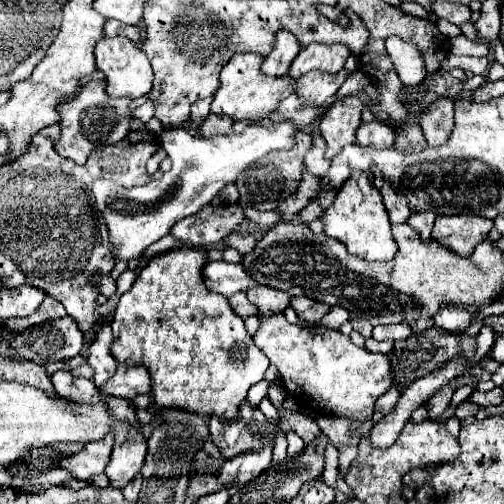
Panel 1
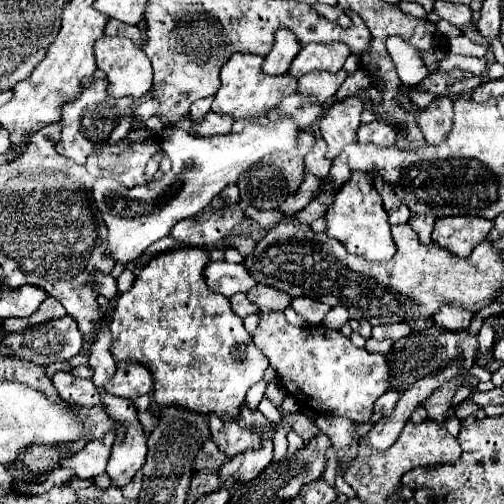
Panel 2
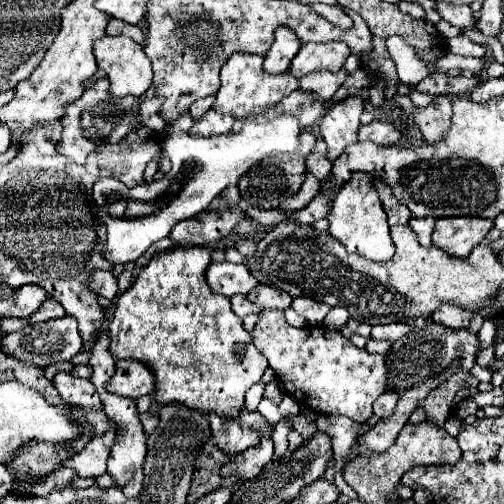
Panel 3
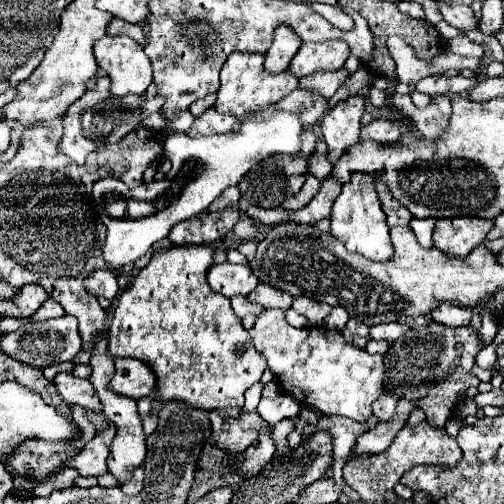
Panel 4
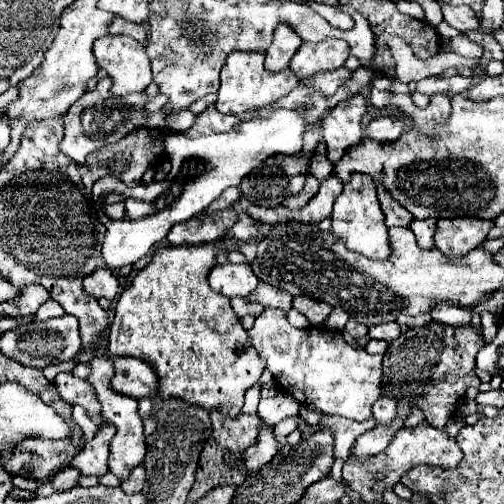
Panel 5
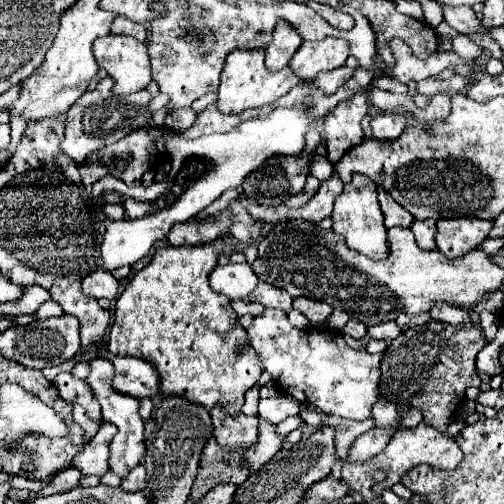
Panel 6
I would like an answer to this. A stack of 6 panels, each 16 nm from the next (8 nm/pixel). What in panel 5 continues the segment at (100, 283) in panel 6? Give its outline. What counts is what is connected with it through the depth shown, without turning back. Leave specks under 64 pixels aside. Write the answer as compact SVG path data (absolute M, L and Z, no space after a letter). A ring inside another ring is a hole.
M94 270L84 280L84 290L90 296L114 300L114 296L118 294L118 280L116 280L116 276L110 270Z

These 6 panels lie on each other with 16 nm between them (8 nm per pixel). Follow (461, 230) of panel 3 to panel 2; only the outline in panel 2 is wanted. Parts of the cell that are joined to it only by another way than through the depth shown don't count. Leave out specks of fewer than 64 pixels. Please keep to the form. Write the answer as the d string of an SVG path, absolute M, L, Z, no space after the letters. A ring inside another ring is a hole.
M442 216L436 218L432 240L448 252L466 258L482 240L486 240L492 226L492 220L480 216Z

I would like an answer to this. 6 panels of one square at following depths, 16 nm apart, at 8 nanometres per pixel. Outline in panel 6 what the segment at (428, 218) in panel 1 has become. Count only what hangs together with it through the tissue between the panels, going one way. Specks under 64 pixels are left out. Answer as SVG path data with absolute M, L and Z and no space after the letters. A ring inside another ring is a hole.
M414 220L412 222L412 232L416 236L416 242L420 248L424 250L432 250L436 248L436 242L434 242L434 234L436 234L436 220Z

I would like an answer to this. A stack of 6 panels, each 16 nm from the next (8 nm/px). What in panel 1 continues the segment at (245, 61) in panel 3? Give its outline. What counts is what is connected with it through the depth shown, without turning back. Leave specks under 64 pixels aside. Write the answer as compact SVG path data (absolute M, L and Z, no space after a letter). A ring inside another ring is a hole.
M258 54L232 56L232 60L220 72L220 88L214 94L212 114L230 116L234 122L236 120L258 122L258 120L268 118L278 108L278 104L294 92L292 78L288 78L288 76L270 78L270 76L260 72L260 64L262 64L262 56L258 56Z

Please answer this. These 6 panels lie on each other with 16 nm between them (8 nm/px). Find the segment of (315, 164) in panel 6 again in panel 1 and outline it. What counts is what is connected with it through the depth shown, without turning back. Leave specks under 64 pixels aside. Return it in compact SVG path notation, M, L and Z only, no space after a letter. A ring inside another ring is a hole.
M312 132L312 148L306 152L306 156L304 156L304 168L308 170L308 172L312 172L314 176L322 176L324 174L324 170L328 170L328 164L330 164L330 160L326 160L324 158L324 150L326 150L326 144L324 144L324 140L322 140L322 136L320 134L316 134L316 132Z

